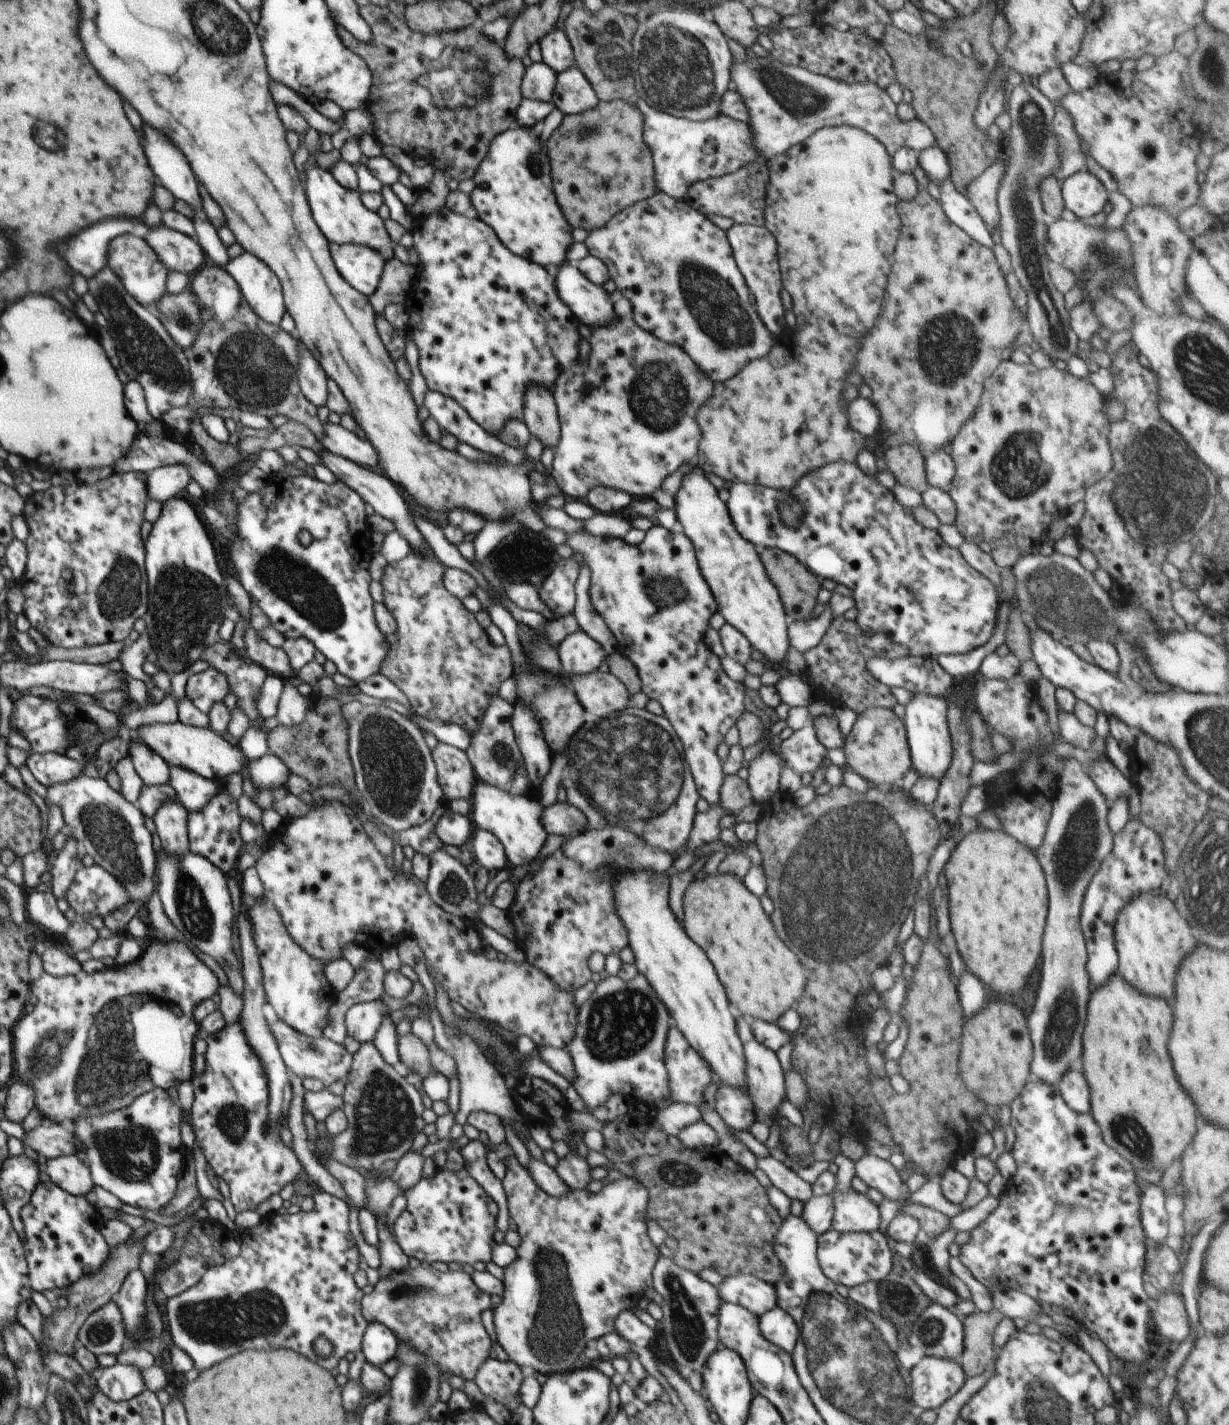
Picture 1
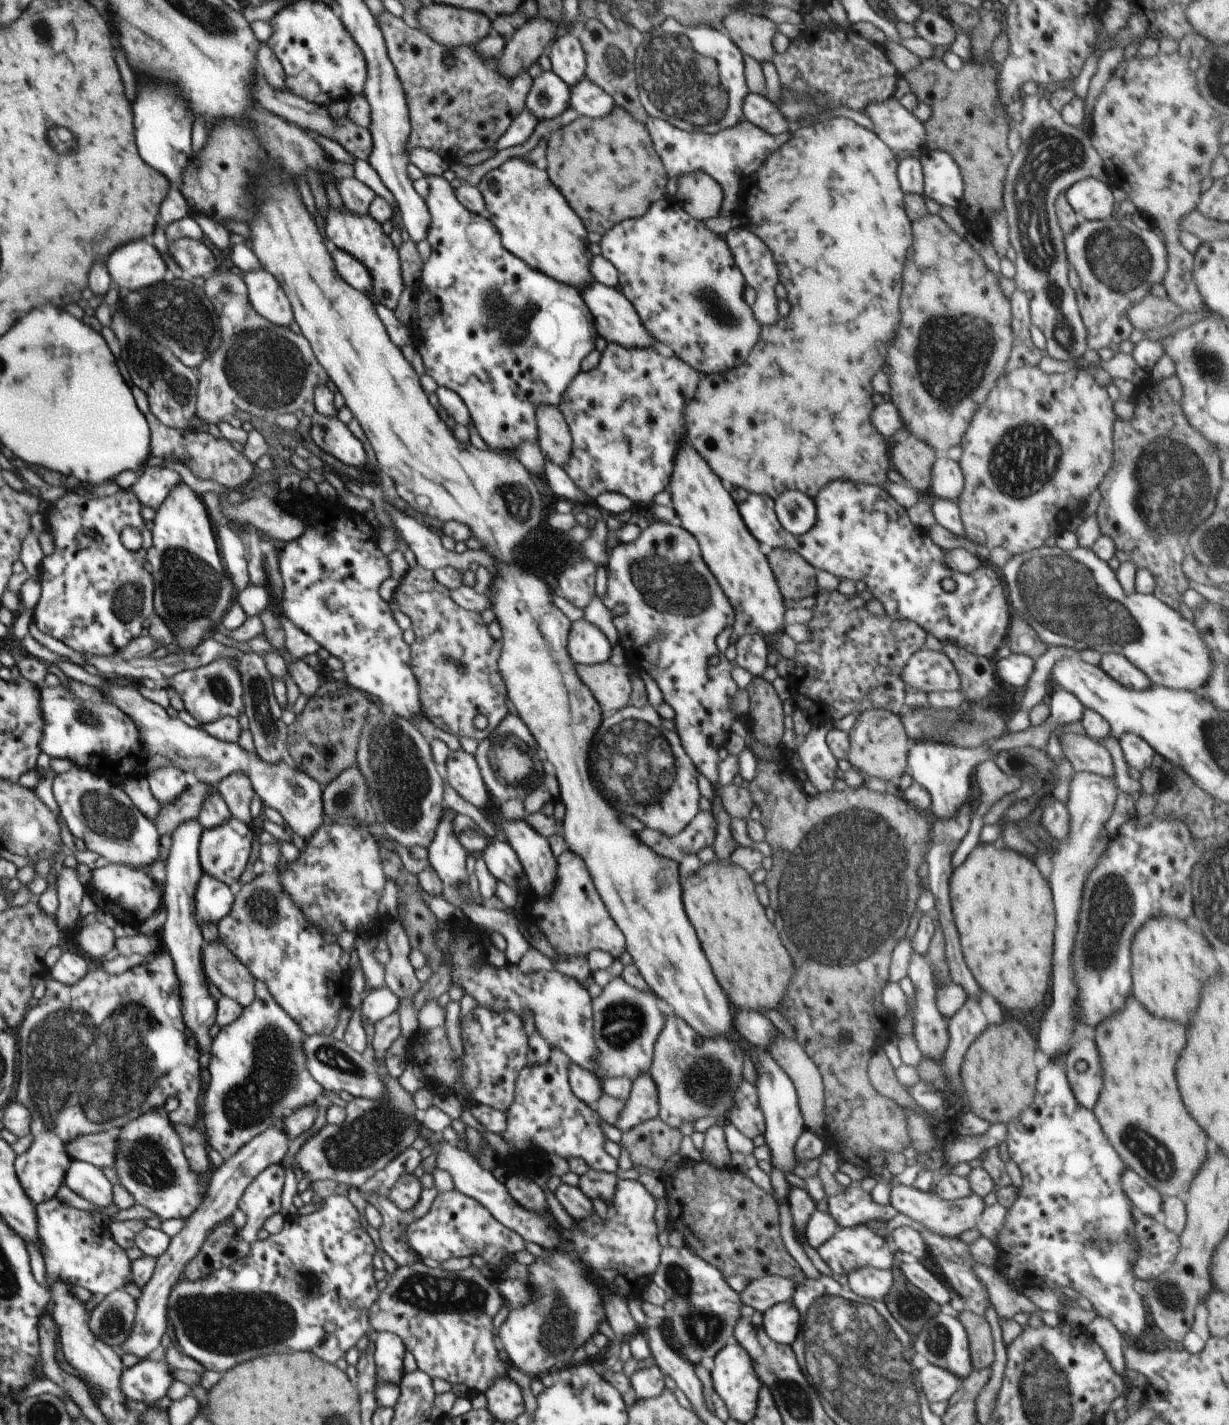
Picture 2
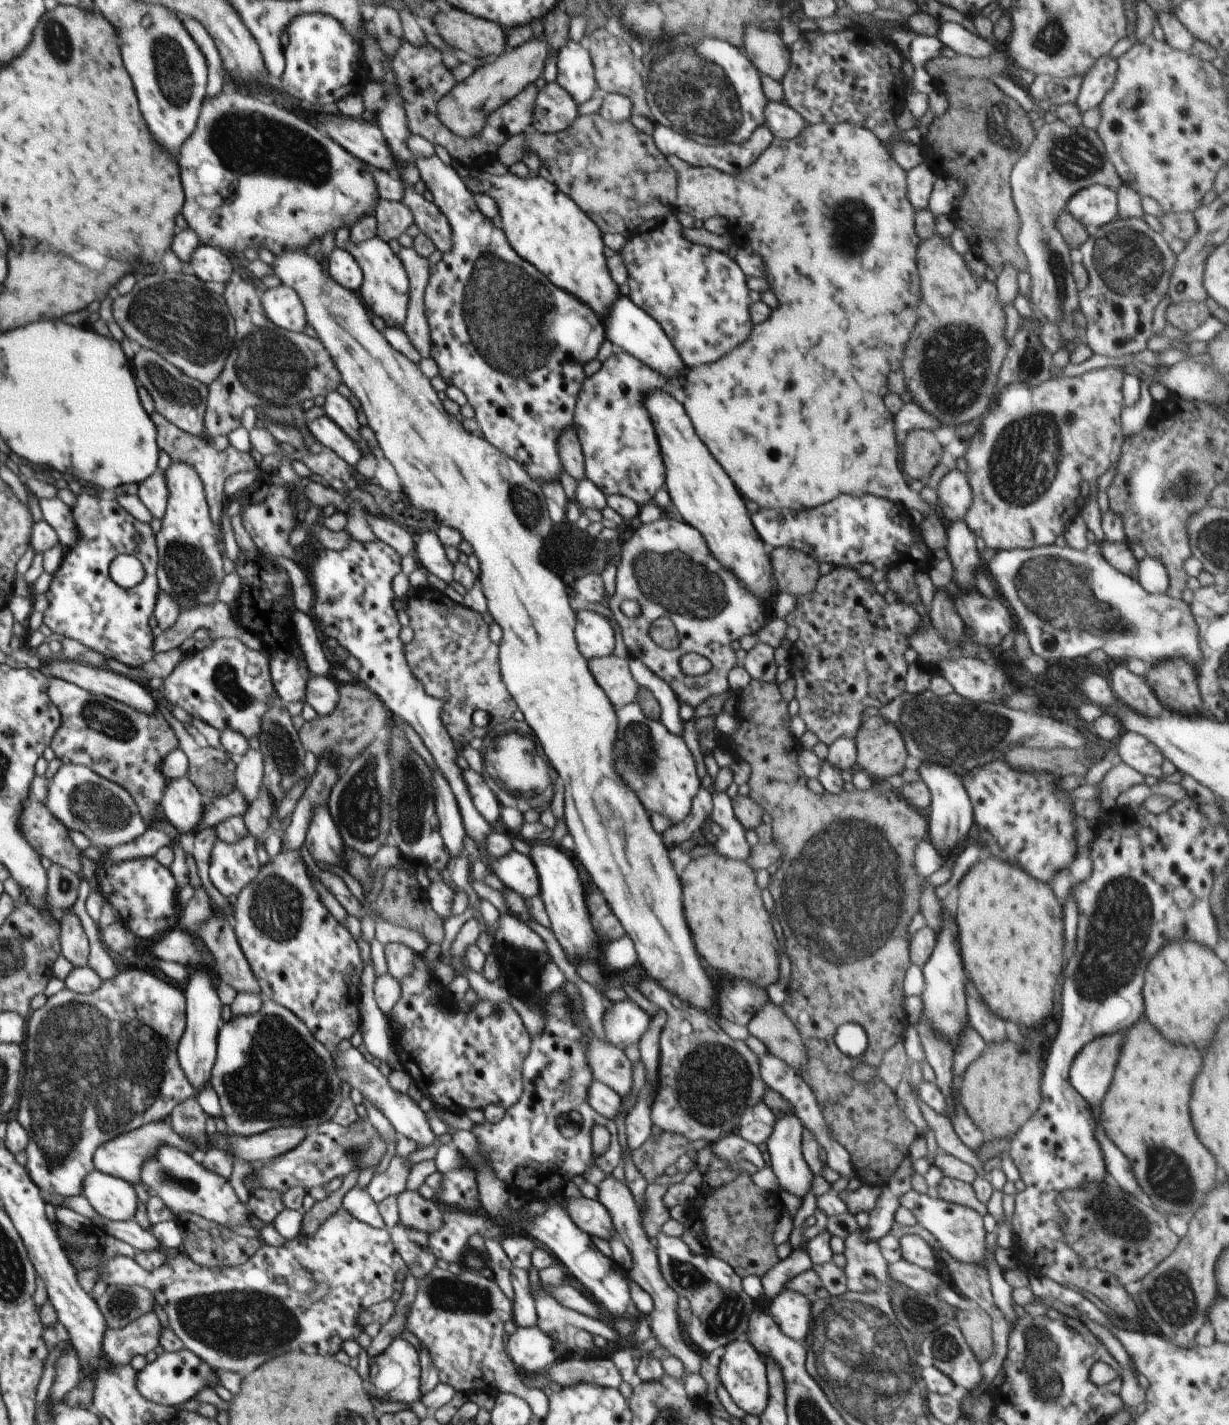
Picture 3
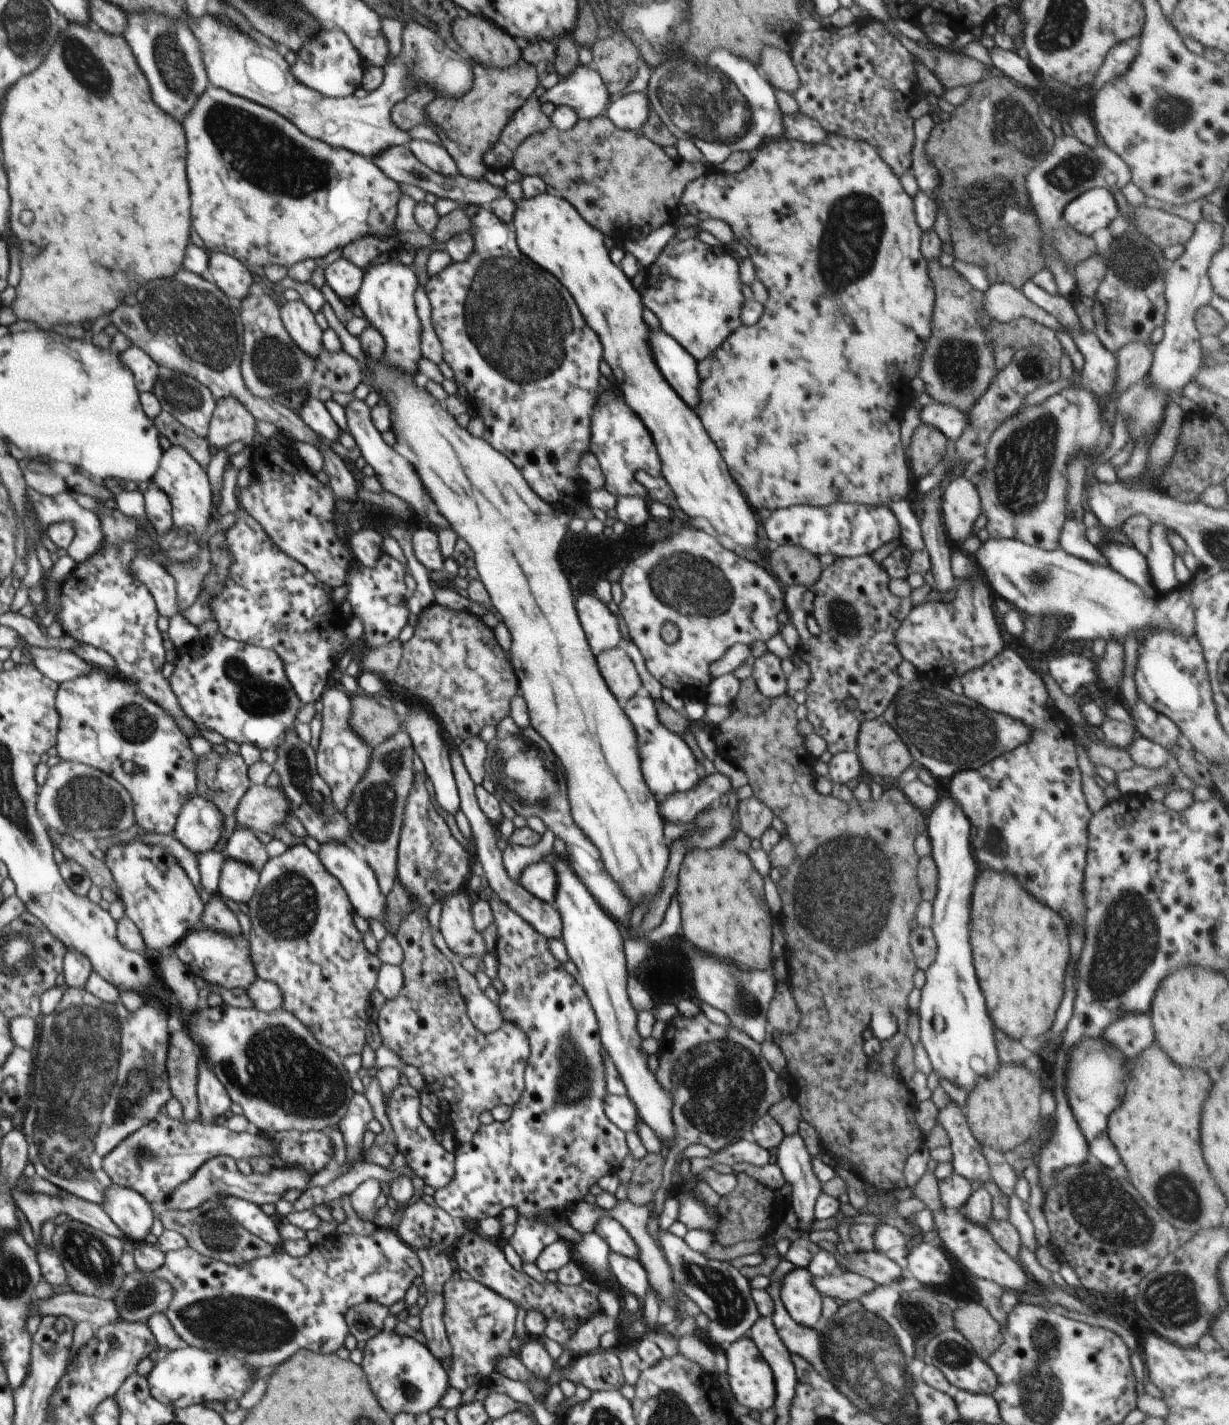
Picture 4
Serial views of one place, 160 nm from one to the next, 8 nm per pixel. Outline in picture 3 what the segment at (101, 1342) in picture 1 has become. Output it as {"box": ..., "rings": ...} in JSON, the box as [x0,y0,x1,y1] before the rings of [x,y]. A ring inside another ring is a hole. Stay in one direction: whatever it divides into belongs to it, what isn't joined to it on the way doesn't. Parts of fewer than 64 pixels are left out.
{"box":[96,1285,157,1328],"rings":[[[108,1285],[96,1301],[110,1328],[124,1328],[143,1314],[154,1312],[157,1302],[154,1293],[140,1285]]]}

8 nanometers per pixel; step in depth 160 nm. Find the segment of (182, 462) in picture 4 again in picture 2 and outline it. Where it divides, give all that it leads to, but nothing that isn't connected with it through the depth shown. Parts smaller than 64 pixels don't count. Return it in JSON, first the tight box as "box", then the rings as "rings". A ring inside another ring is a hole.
{"box":[147,481,236,651],"rings":[[[180,481],[157,508],[152,526],[153,544],[147,550],[147,567],[154,581],[153,603],[155,614],[162,617],[173,630],[175,640],[171,648],[186,651],[196,648],[204,639],[212,636],[215,626],[220,624],[236,588],[224,570],[216,544],[216,526],[202,498],[184,481]]]}

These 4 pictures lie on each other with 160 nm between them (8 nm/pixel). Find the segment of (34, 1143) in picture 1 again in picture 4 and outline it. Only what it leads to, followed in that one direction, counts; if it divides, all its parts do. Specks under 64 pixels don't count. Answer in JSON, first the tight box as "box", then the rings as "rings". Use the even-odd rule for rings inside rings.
{"box":[103,1110,272,1209],"rings":[[[165,1110],[158,1112],[148,1124],[127,1136],[103,1160],[103,1169],[119,1187],[128,1187],[141,1194],[154,1209],[160,1209],[168,1197],[207,1160],[217,1156],[231,1156],[250,1161],[259,1156],[272,1158],[271,1141],[257,1131],[237,1133],[227,1125],[210,1125],[202,1121],[185,1121],[168,1117]]]}

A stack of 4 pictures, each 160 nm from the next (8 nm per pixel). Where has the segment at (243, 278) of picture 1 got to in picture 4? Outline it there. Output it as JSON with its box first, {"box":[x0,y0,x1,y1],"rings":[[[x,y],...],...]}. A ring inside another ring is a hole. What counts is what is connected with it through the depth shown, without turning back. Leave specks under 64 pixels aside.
{"box":[281,301,325,359],"rings":[[[304,301],[286,302],[281,307],[281,318],[290,338],[308,356],[315,359],[325,348],[323,330],[316,323],[314,315]]]}

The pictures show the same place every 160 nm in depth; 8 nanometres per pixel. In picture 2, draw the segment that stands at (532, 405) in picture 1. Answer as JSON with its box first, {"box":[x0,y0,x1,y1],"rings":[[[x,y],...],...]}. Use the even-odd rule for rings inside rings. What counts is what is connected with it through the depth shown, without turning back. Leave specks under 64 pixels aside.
{"box":[537,405,573,469],"rings":[[[541,405],[537,408],[538,444],[551,462],[563,469],[570,462],[573,440],[562,412],[558,407]]]}

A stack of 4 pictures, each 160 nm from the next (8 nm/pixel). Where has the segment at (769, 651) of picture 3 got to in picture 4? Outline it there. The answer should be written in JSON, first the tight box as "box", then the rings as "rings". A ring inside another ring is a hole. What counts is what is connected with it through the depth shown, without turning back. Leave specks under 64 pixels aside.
{"box":[752,652,787,698],"rings":[[[770,652],[755,659],[752,678],[760,692],[768,698],[778,698],[787,692],[787,677],[782,671],[781,660]]]}

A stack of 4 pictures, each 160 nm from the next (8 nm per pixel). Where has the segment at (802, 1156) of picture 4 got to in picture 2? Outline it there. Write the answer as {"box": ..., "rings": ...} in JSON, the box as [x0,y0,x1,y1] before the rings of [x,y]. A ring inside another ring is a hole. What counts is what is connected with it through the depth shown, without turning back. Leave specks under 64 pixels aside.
{"box":[754,1051,806,1174],"rings":[[[768,1051],[759,1054],[759,1062],[755,1068],[759,1076],[758,1082],[754,1086],[757,1088],[759,1103],[765,1118],[766,1128],[763,1136],[765,1144],[770,1148],[771,1164],[778,1167],[783,1173],[793,1174],[794,1167],[798,1163],[795,1146],[798,1137],[806,1128],[795,1086]]]}

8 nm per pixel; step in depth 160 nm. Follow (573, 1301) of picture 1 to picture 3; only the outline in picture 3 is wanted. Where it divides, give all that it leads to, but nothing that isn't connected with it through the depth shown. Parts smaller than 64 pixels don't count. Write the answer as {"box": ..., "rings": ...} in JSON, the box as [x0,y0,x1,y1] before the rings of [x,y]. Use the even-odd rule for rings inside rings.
{"box":[505,1184,671,1373],"rings":[[[648,1184],[646,1191],[647,1204],[644,1209],[640,1209],[643,1214],[644,1230],[649,1234],[650,1240],[654,1244],[656,1244],[655,1238],[662,1225],[671,1218],[669,1210],[663,1203],[663,1196],[667,1190],[668,1187],[665,1185]],[[518,1327],[514,1334],[506,1337],[505,1349],[514,1361],[519,1373],[542,1373],[554,1362],[565,1358],[563,1346],[553,1341],[544,1331],[536,1327]]]}

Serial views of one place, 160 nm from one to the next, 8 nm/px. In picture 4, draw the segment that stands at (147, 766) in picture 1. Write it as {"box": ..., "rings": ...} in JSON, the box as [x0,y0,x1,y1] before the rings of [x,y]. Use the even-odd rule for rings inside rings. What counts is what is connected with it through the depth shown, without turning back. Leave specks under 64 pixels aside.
{"box":[173,796,224,854],"rings":[[[194,796],[182,807],[173,836],[195,854],[214,851],[223,833],[224,815],[212,801]]]}

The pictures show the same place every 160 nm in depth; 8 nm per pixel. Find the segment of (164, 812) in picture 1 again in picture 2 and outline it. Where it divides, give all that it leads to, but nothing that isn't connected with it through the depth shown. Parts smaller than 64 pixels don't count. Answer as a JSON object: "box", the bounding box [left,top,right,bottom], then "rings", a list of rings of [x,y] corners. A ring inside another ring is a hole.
{"box":[159,819,217,1052],"rings":[[[196,819],[183,822],[173,833],[172,847],[165,860],[167,878],[163,886],[162,907],[166,907],[168,916],[166,922],[159,929],[161,944],[168,948],[175,966],[175,974],[180,983],[181,1013],[184,1024],[195,1039],[199,1052],[208,1052],[211,1049],[213,1038],[208,1033],[210,1027],[216,1023],[217,1001],[210,995],[208,984],[202,966],[202,945],[206,942],[202,937],[196,910],[196,891],[203,875],[199,859],[199,842],[203,833],[201,824]]]}

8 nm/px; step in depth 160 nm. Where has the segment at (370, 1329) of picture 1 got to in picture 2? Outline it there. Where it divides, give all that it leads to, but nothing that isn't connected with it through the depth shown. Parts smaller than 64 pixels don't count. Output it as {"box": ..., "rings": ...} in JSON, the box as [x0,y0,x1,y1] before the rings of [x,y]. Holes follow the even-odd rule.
{"box":[371,1331,408,1386],"rings":[[[390,1331],[374,1333],[371,1338],[375,1342],[375,1365],[377,1384],[400,1386],[405,1372],[404,1357],[408,1351],[403,1340]]]}

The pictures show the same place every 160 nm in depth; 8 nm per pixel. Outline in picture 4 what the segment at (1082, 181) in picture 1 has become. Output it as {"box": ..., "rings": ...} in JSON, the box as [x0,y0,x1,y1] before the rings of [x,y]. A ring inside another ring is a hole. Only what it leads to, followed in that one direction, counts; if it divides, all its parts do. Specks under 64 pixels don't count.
{"box":[1061,188,1119,236],"rings":[[[1093,188],[1071,200],[1061,216],[1076,232],[1091,236],[1119,216],[1115,196],[1107,188]]]}

